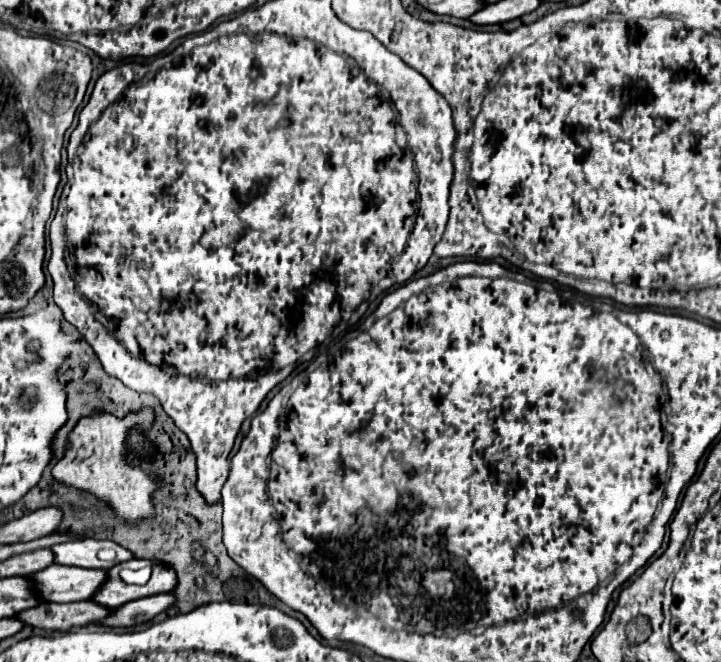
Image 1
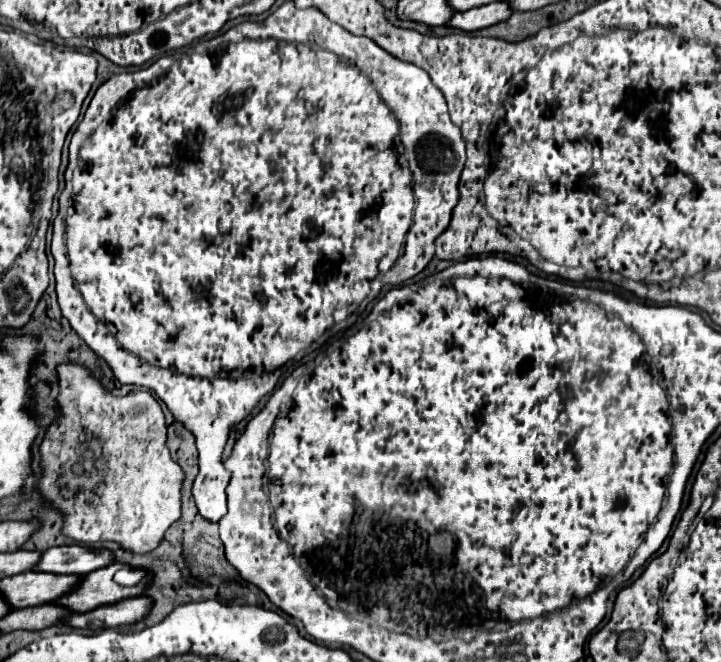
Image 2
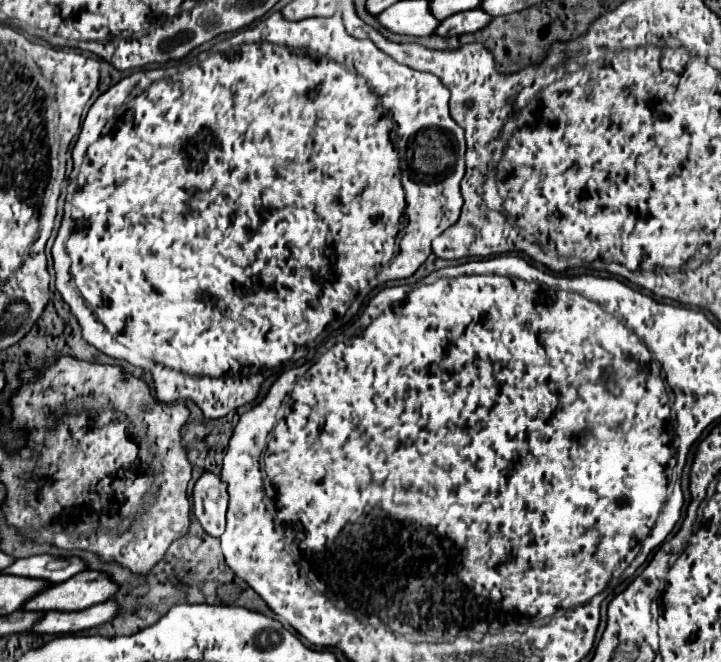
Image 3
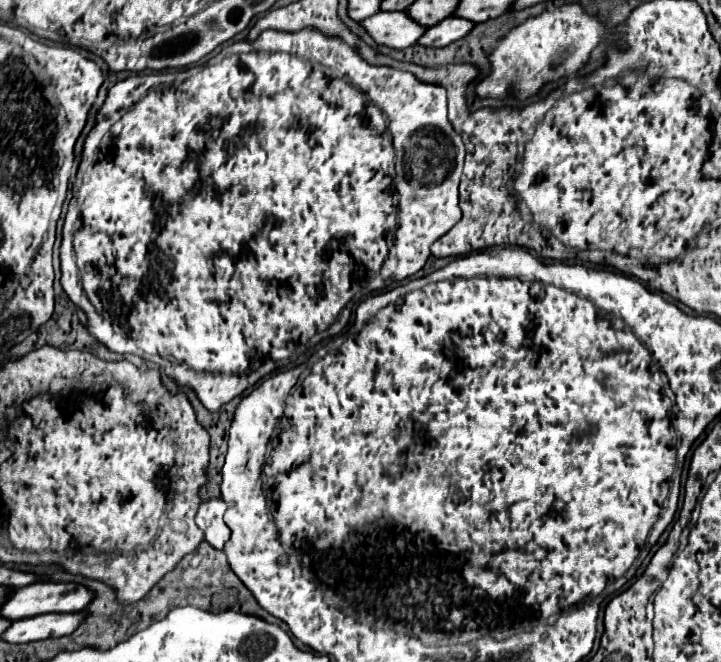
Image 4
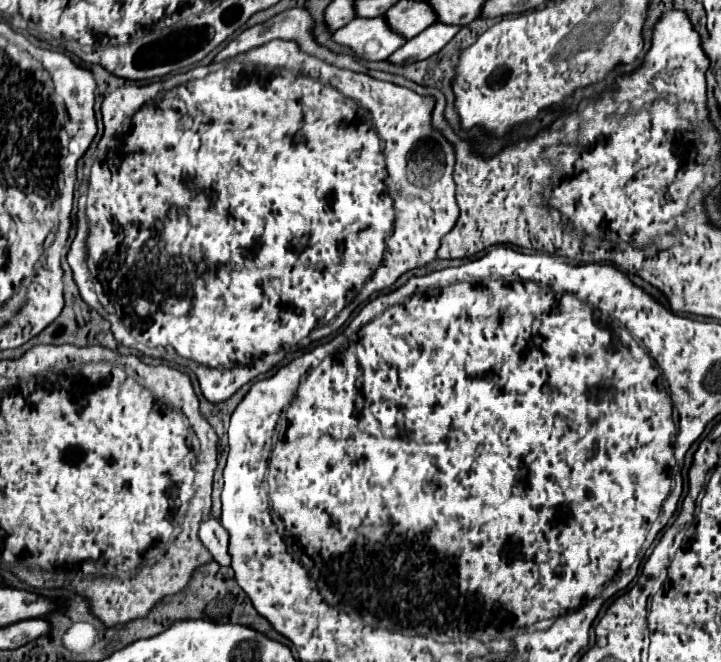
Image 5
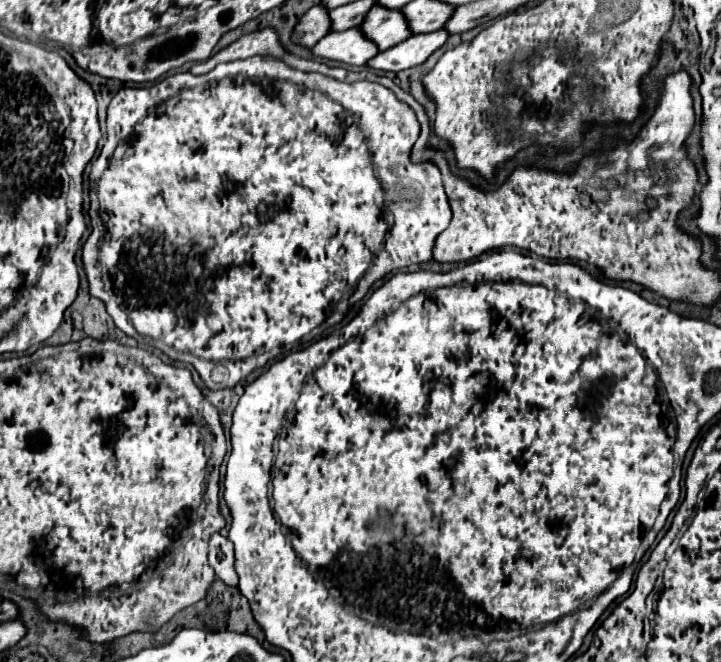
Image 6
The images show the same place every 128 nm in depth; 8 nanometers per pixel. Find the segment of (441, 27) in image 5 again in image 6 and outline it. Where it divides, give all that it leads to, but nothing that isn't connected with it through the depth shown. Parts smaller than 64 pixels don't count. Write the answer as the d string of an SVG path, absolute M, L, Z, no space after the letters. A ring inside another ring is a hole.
M436 30L424 36L412 34L402 44L396 44L394 48L380 52L380 56L372 58L368 66L376 70L384 70L384 72L400 72L400 70L418 66L426 62L428 56L436 52L446 40L448 40L448 30Z

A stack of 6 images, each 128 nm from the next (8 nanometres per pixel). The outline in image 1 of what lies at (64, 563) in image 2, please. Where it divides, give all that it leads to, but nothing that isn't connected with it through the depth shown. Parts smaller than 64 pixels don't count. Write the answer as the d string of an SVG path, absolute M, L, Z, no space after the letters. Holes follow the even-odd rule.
M74 540L52 546L56 556L56 564L80 566L80 568L102 568L110 570L112 566L130 560L132 552L128 548L120 548L120 544L112 540Z

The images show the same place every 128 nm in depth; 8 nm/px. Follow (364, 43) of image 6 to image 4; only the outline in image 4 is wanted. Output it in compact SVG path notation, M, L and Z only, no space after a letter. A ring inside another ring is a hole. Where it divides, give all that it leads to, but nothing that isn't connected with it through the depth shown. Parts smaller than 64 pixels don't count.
M376 12L374 16L362 20L364 28L372 34L376 44L386 44L392 48L408 48L420 40L428 30L416 24L406 12Z

